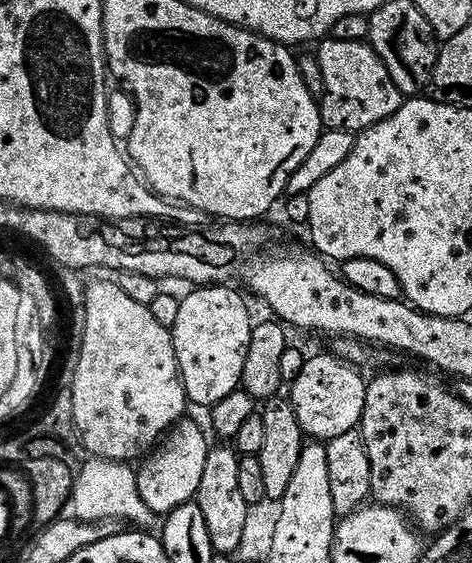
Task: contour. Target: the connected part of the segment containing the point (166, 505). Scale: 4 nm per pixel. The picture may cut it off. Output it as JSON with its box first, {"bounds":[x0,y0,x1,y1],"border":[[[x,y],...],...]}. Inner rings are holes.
{"bounds":[136,417,212,516],"border":[[[186,417],[186,427],[178,427],[178,435],[170,439],[170,447],[166,447],[166,451],[162,451],[162,455],[158,455],[158,459],[154,459],[150,467],[146,467],[146,475],[136,475],[144,505],[148,505],[148,509],[156,515],[168,516],[177,507],[191,502],[197,496],[200,481],[204,477],[204,465],[212,448],[210,439],[202,443],[203,439],[208,437],[205,430],[198,435],[203,429],[201,422],[195,427],[190,427],[190,417]]]}

